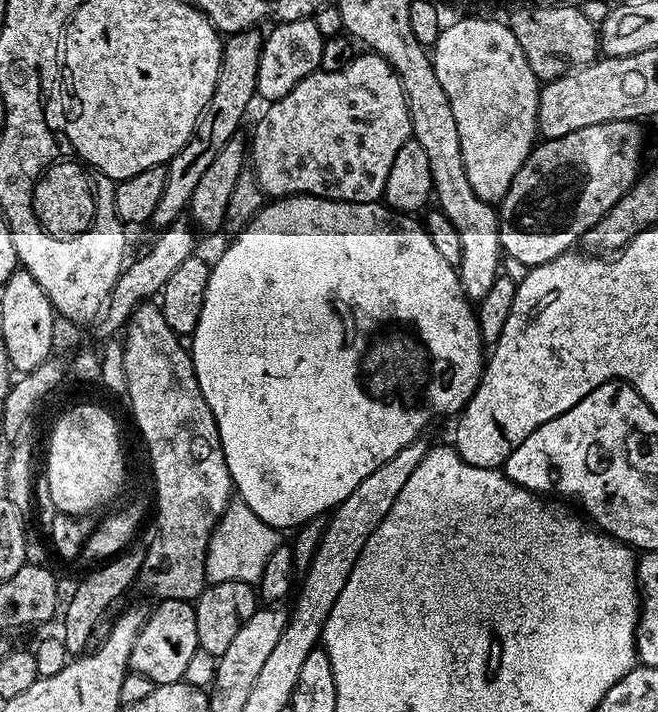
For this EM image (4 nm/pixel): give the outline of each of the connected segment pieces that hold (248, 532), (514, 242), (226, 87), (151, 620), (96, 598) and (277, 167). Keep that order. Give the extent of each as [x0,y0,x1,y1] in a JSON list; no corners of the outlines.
[[205,499,268,586],[498,120,641,265],[150,30,264,229],[128,600,199,684],[62,546,145,654],[250,50,412,206]]

